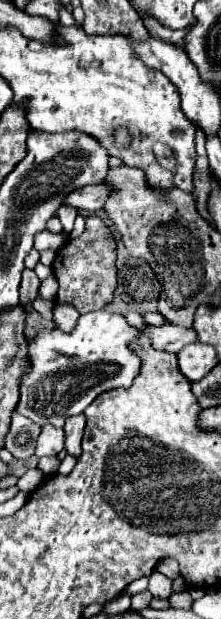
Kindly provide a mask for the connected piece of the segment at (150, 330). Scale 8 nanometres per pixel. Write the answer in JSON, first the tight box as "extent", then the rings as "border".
{"extent":[141,325,197,353],"border":[[[161,325],[161,327],[145,327],[141,329],[143,335],[151,339],[151,345],[155,349],[163,349],[169,353],[179,353],[187,343],[197,341],[195,329],[183,329],[177,325]]]}

